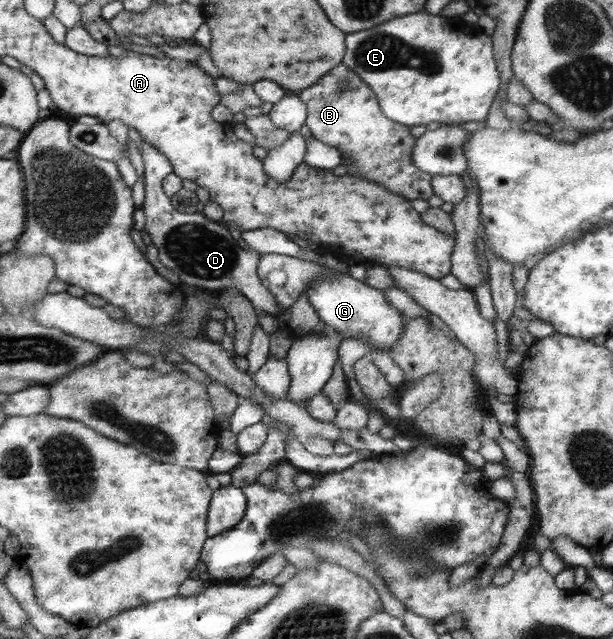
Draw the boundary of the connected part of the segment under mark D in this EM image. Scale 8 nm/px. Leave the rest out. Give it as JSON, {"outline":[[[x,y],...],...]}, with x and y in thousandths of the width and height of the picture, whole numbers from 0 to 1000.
{"outline":[[[233,221],[232,255],[235,261],[235,316],[228,324],[235,333],[235,360],[256,390],[259,412],[285,427],[295,444],[316,448],[321,452],[338,451],[349,455],[380,452],[393,460],[416,485],[452,496],[457,491],[447,462],[426,443],[418,429],[419,407],[424,396],[393,391],[374,368],[372,357],[359,349],[334,343],[320,330],[295,333],[285,330],[264,297],[263,283],[279,271],[277,252],[259,239],[248,227]]]}

